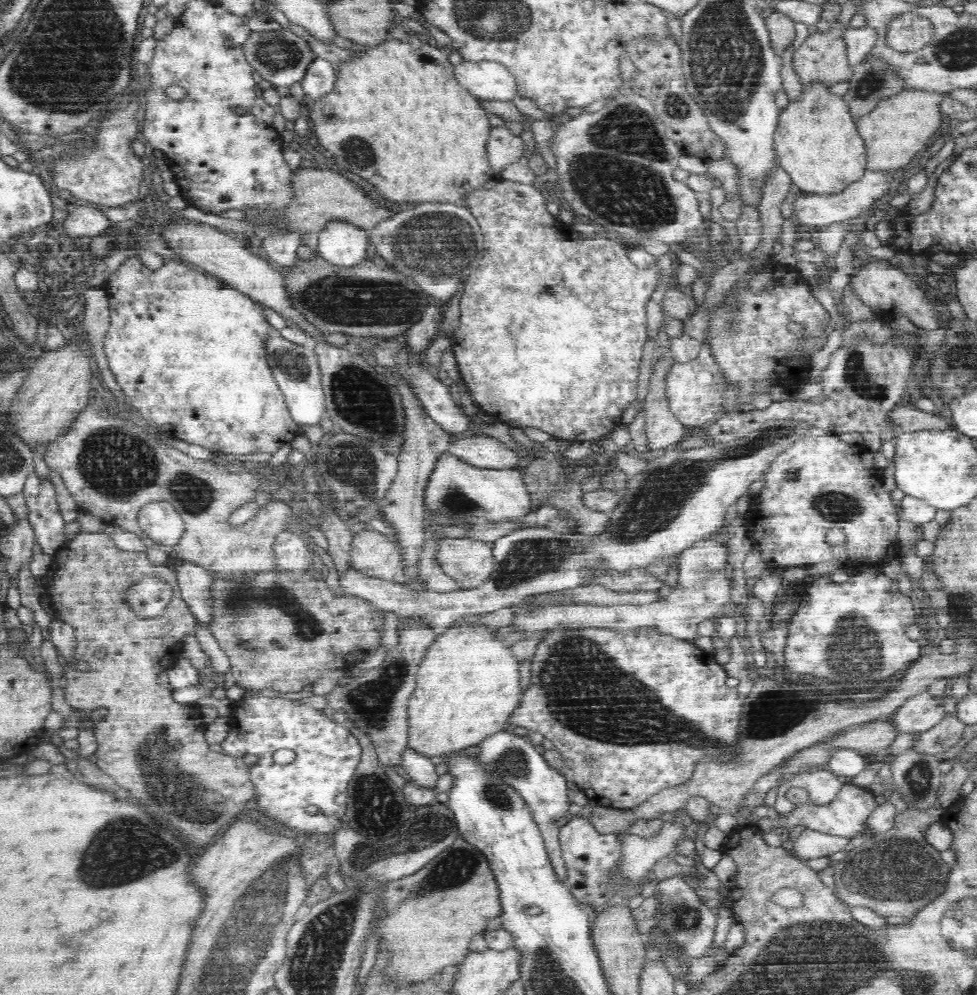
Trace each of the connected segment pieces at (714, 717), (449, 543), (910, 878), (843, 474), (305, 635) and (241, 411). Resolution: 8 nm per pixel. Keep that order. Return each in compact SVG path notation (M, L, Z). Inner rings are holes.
M608 628L552 630L537 645L537 648L534 660L532 660L532 678L530 678L530 686L536 686L536 692L524 692L520 708L510 715L509 722L532 730L532 732L538 732L544 739L548 738L563 756L562 774L567 780L574 782L592 803L612 809L632 809L640 806L642 802L646 802L654 794L658 794L662 788L675 787L686 782L693 775L694 768L700 763L715 760L715 763L734 764L734 760L738 760L737 740L740 739L738 727L741 724L744 700L738 697L736 689L726 686L726 671L724 671L723 665L717 663L712 652L702 651L691 641L648 628L623 633ZM585 756L592 756L592 762L589 762Z
M442 538L438 542L436 562L444 574L453 578L462 589L482 586L490 578L493 571L493 548L488 542L480 540L466 540L466 538Z
M908 807L903 813L895 816L890 830L875 834L856 843L846 858L833 862L830 871L834 878L833 893L850 907L864 906L877 912L880 916L899 915L911 919L920 909L943 893L951 869L940 858L940 850L936 850L925 841L923 832L934 823L940 822L946 810L942 807L932 809L916 809Z
M812 435L796 440L790 444L778 458L772 462L764 478L765 486L754 497L754 507L746 515L748 536L762 562L768 567L785 568L789 566L805 566L830 562L852 560L863 571L880 570L882 566L897 560L896 534L899 531L899 520L896 508L892 506L892 498L888 496L880 484L878 476L882 470L876 467L874 452L864 444L848 444L836 435ZM832 528L839 528L846 535L844 546L830 546L826 536Z
M267 570L258 572L256 575L245 576L242 579L218 578L213 580L209 586L209 595L211 596L212 622L209 630L216 638L220 648L228 655L231 674L235 678L236 684L249 688L254 691L264 691L266 688L276 690L276 692L298 692L302 693L306 685L312 685L323 676L328 670L338 670L338 668L349 670L352 665L362 662L368 654L372 654L380 645L384 630L385 619L383 612L375 609L375 606L367 600L358 597L346 597L334 595L334 591L328 587L326 581L312 578L310 575L286 575L286 572L276 572Z
M128 258L108 286L112 326L104 336L108 367L121 386L126 401L146 421L161 426L177 442L192 443L217 454L274 453L299 434L266 358L265 340L272 330L262 310L246 293L222 288L202 271L192 272L182 263L168 262L152 272L138 258Z

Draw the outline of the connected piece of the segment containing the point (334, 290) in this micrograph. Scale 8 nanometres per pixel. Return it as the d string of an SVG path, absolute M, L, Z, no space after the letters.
M318 254L310 257L309 259L299 258L293 265L278 268L280 273L284 276L284 288L286 289L286 292L289 292L289 299L293 301L293 307L296 308L302 316L305 316L305 319L308 320L310 324L313 324L316 328L322 329L322 332L341 332L342 334L350 336L367 337L370 338L370 341L375 339L383 340L390 336L401 339L404 332L420 320L421 313L425 310L425 308L428 308L434 303L430 297L426 296L424 291L420 290L420 287L416 285L416 282L414 282L410 276L404 276L401 272L396 271L394 267L388 265L388 263L386 263L386 261L384 261L384 259L382 259L382 257L378 254L373 256L366 255L366 258L354 267L343 267L332 264L324 260L320 254Z

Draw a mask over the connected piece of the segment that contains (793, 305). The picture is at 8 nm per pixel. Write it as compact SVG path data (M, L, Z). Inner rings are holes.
M780 266L772 272L766 268L760 269L760 272L754 278L750 278L748 284L737 292L737 304L742 306L740 312L729 314L725 309L730 306L730 303L726 303L726 301L716 305L716 310L707 312L702 303L700 307L696 306L690 318L683 321L683 334L700 343L706 342L710 347L710 352L717 360L723 376L740 388L740 390L730 389L725 384L723 412L738 411L738 402L745 405L750 404L756 394L756 384L766 386L768 393L772 390L771 386L778 386L778 388L786 390L796 390L804 386L806 372L810 368L810 358L823 348L822 345L816 344L830 322L830 315L811 294L810 286L802 284L807 280L802 279L804 278L800 278L796 272L794 274L786 272L786 278L784 278ZM778 286L788 286L794 290L778 292ZM792 322L802 324L805 331L798 334L792 333L788 329L788 324L792 324ZM796 342L801 342L802 349L797 354L793 354L791 349ZM796 368L799 368L798 372L794 374L796 380L792 380L786 372L796 370Z

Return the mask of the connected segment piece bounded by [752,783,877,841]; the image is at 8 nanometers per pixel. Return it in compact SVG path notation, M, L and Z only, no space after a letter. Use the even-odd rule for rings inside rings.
M846 783L839 789L838 794L836 794L834 800L830 801L830 804L822 804L822 806L812 803L812 806L802 805L799 808L795 807L792 812L786 812L786 814L781 814L776 810L772 810L772 806L760 806L756 812L752 814L758 814L760 818L762 816L770 816L770 818L776 818L780 822L780 826L796 826L796 824L804 824L812 830L834 835L846 837L851 841L852 838L860 838L864 836L866 832L866 820L868 816L872 814L872 804L876 808L875 793L868 790L865 787L856 786L852 783Z

